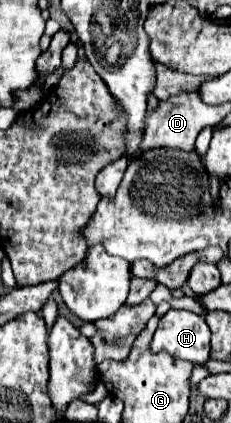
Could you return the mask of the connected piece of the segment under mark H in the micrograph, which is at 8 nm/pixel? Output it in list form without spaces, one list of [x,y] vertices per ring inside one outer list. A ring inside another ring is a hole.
[[[167,311],[151,339],[151,351],[167,351],[175,359],[203,365],[209,359],[211,329],[201,315],[191,311]]]

